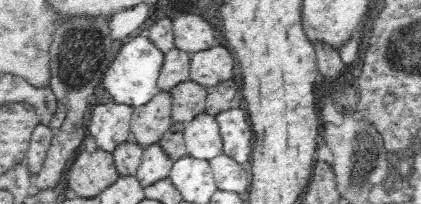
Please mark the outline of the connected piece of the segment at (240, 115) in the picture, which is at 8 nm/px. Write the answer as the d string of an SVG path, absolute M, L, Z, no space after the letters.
M244 107L222 111L214 118L222 137L222 153L237 163L247 164L252 152L253 133Z

